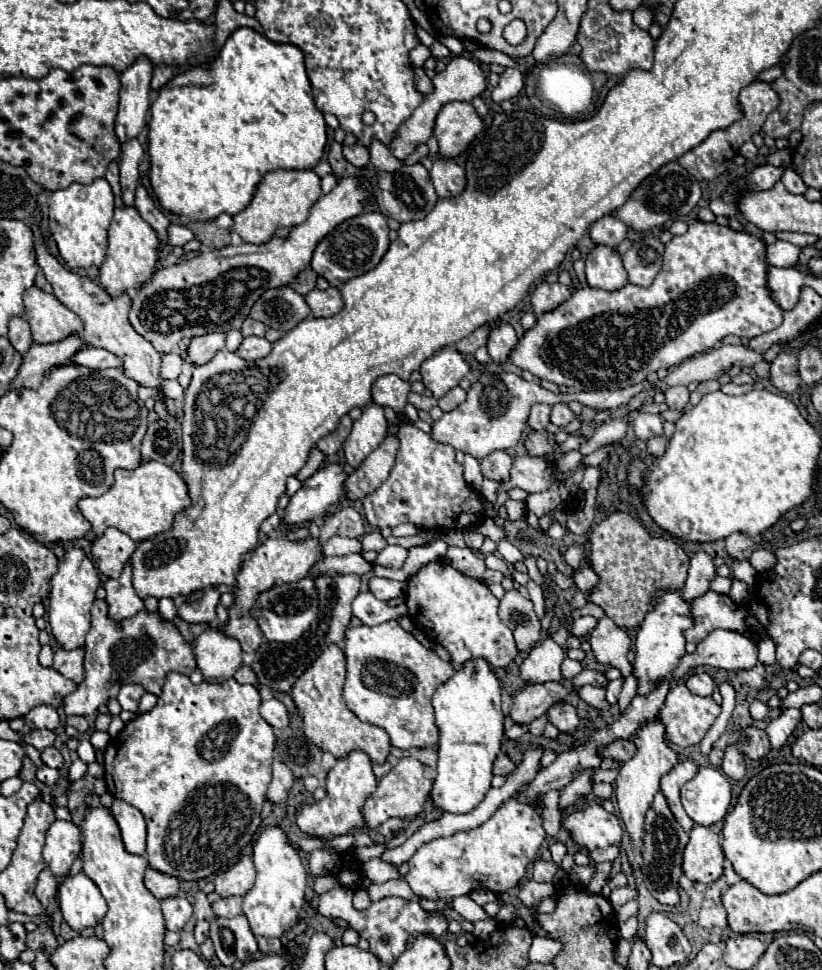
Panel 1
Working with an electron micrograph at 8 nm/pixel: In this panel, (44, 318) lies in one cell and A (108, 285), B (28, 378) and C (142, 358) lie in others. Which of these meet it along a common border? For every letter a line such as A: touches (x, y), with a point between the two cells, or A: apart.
A: apart
B: touches (56, 341)
C: touches (70, 311)

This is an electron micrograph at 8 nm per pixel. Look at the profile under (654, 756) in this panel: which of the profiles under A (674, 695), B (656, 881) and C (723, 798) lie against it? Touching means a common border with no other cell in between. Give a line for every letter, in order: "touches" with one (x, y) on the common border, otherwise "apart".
A: touches (664, 727)
B: touches (644, 822)
C: apart

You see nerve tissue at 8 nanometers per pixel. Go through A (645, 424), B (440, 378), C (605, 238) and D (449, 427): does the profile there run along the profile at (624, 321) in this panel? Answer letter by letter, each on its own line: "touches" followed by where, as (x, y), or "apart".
A: apart
B: apart
C: apart
D: touches (607, 390)

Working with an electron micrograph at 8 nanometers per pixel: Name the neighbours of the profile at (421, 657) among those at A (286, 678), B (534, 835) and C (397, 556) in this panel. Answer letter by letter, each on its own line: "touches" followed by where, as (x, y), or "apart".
A: touches (344, 635)
B: apart
C: apart

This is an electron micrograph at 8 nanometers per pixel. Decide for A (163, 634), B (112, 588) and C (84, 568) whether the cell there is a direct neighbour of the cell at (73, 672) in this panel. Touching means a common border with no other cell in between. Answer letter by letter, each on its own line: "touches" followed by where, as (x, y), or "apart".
A: touches (83, 666)
B: apart
C: touches (70, 649)

